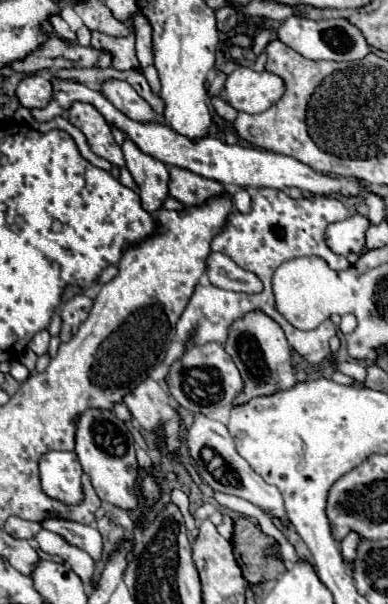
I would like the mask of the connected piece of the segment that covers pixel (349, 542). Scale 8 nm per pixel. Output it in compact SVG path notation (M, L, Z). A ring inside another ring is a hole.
M356 532L348 534L342 542L340 542L340 548L342 548L342 556L344 556L344 562L352 562L356 558L356 546L360 542L360 536Z

